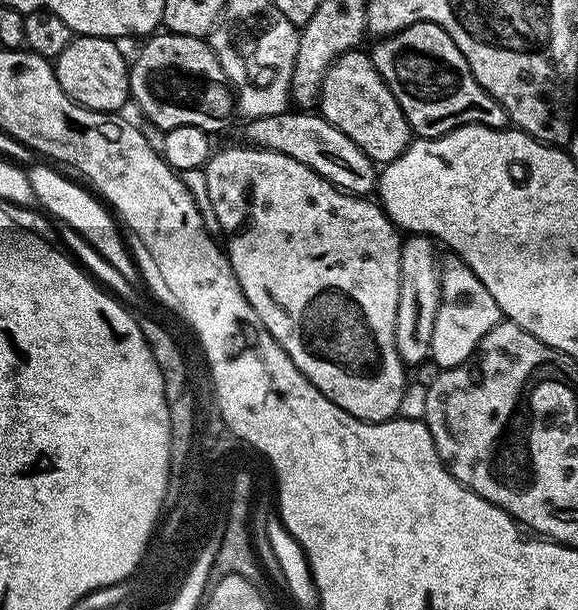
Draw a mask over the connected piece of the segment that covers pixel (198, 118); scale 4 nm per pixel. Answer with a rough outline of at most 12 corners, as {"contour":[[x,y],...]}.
{"contour":[[155,33],[131,99],[163,131],[216,133],[235,92],[210,42]]}

